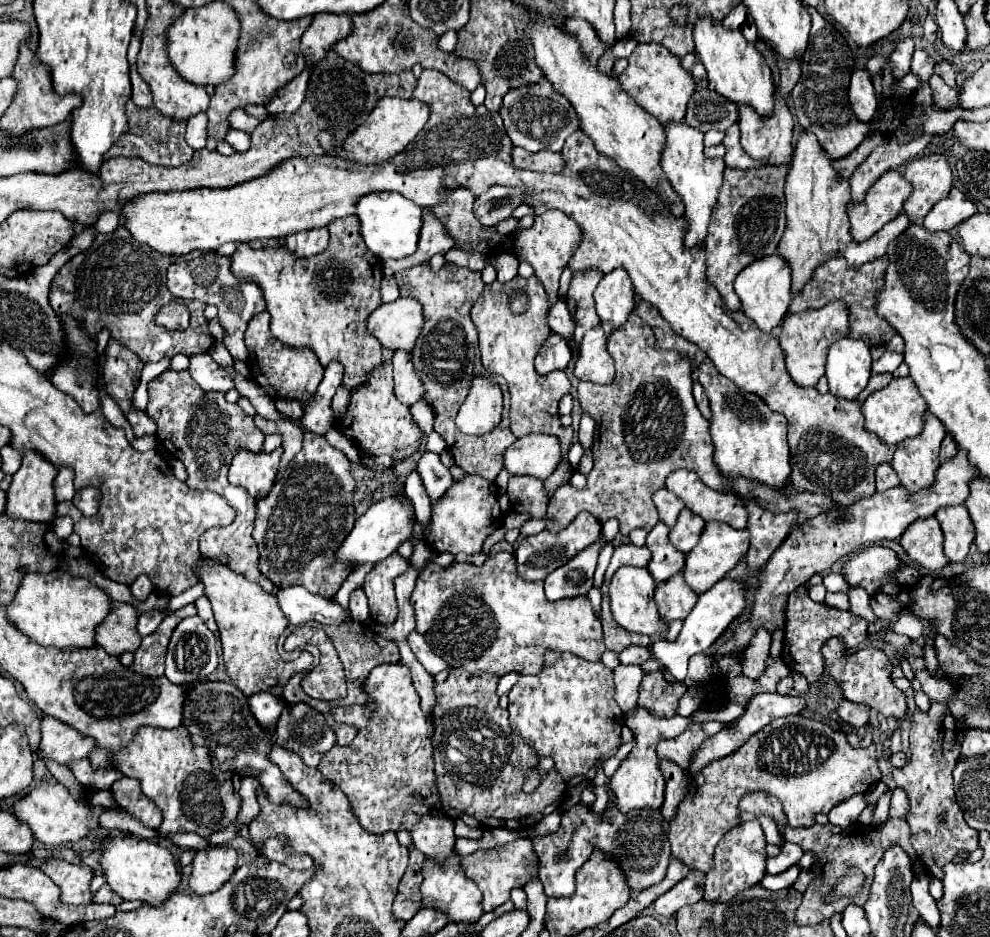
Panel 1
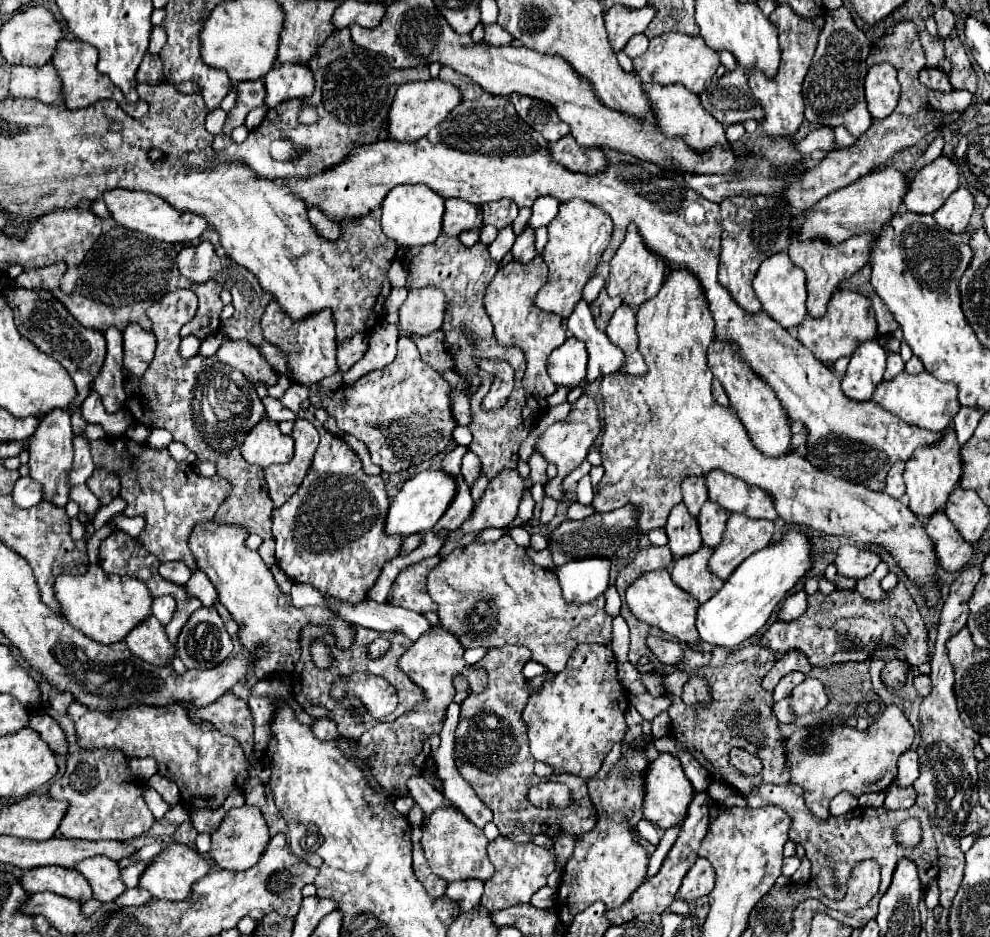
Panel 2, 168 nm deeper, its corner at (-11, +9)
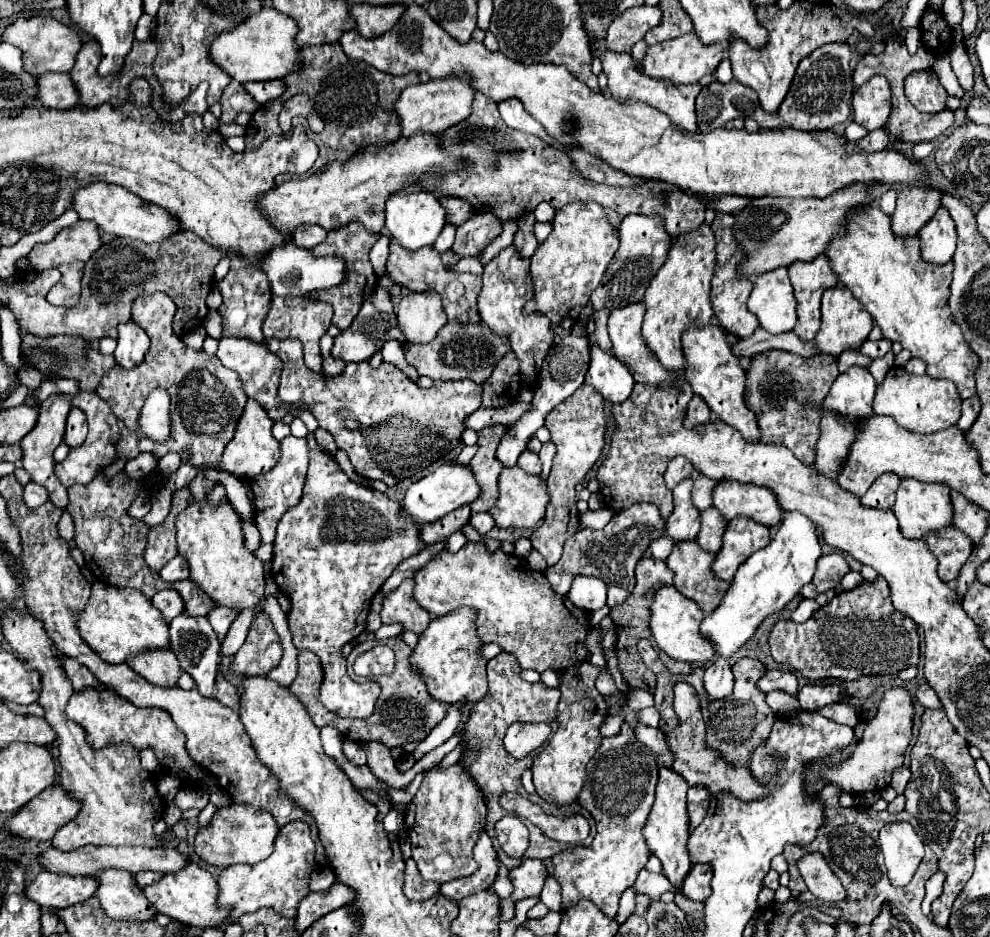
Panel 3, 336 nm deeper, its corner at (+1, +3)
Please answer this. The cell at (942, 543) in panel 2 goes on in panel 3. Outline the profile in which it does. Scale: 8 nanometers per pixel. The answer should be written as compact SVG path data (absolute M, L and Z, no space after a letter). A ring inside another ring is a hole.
M956 527L932 533L932 537L926 537L926 543L938 559L938 577L946 583L958 577L962 565L974 549L974 541Z

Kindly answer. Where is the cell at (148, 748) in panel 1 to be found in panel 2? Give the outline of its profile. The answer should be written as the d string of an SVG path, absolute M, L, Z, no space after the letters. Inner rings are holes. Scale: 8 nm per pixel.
M72 703L68 707L68 717L76 725L76 743L86 749L116 749L128 759L134 757L154 757L160 775L174 781L180 787L180 799L188 809L208 807L218 809L222 801L234 791L236 777L242 769L248 769L246 755L240 743L222 735L212 723L194 723L188 709L180 705L172 707L148 707L134 705L122 713L102 713L80 707Z

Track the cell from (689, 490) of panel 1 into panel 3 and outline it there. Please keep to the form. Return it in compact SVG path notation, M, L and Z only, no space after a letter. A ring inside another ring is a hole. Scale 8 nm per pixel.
M724 479L714 489L714 507L730 521L734 517L752 517L754 521L774 527L782 521L778 497L768 487L756 487Z

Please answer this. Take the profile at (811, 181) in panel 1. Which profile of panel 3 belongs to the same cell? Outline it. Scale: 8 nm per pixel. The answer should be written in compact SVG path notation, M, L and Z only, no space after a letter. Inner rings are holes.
M824 255L816 257L812 263L798 261L790 265L788 271L798 301L798 323L794 333L802 341L812 341L820 329L822 293L838 283L836 273L830 269L830 261Z

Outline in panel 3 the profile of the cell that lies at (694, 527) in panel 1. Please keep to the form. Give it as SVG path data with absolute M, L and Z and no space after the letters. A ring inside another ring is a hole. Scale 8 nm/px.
M710 507L710 509L702 511L702 529L696 537L700 547L708 553L718 553L722 547L722 535L724 535L726 525L728 525L728 521L720 515L718 509Z

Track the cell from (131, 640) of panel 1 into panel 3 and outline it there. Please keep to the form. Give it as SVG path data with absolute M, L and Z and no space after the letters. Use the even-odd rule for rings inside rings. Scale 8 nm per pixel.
M152 651L152 653L140 653L136 657L130 657L126 661L140 677L144 677L152 685L162 687L176 687L182 669L172 651Z

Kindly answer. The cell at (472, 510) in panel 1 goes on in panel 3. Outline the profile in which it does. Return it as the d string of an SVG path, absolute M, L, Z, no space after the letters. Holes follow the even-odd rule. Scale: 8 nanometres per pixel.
M520 467L502 469L500 473L500 499L496 509L492 509L492 517L496 519L496 527L536 527L540 519L544 519L546 507L550 503L546 481L540 475L532 475L522 471Z

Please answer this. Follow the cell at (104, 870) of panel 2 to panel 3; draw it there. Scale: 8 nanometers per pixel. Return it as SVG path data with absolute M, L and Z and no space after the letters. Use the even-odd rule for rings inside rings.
M106 869L96 875L100 887L96 897L100 897L102 909L110 919L116 921L152 921L158 911L148 903L142 893L142 887L136 885L136 879L128 871Z

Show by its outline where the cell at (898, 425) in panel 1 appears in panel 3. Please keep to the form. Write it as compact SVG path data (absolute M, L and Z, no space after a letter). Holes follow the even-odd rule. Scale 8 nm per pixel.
M892 367L886 373L886 379L876 387L874 413L890 415L900 427L914 433L936 433L958 423L960 403L962 399L952 381L934 379L930 375L912 375L904 367Z

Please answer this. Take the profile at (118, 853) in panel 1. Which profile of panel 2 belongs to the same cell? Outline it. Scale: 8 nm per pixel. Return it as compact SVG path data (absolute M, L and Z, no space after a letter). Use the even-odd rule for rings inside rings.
M168 843L158 855L154 855L152 863L146 865L144 873L140 875L140 883L138 887L150 891L156 899L164 899L164 901L180 901L186 895L190 895L192 885L202 879L206 873L210 871L210 863L208 859L200 857L194 849L190 849L188 845L182 843Z

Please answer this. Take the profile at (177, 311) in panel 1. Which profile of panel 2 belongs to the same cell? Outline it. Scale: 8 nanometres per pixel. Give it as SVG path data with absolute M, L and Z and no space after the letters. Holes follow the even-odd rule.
M178 289L176 293L166 293L148 309L152 319L152 329L158 341L156 355L142 375L142 379L126 377L126 407L146 427L164 427L174 435L174 441L184 443L196 453L200 461L210 461L216 465L216 475L232 483L232 499L222 503L216 511L214 521L234 527L244 527L248 533L260 535L264 541L260 545L260 555L268 567L274 561L274 537L270 531L270 513L274 509L268 497L262 469L244 463L240 447L246 435L256 423L266 419L260 397L254 387L232 367L224 367L216 357L190 357L182 359L178 355L180 329L196 315L198 299L190 289Z

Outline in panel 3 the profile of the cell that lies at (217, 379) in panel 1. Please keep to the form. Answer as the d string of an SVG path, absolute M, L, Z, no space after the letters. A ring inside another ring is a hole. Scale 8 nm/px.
M222 337L220 339L220 347L216 357L222 361L224 367L236 371L240 375L240 381L244 385L244 391L248 397L256 399L270 415L272 421L282 421L284 415L288 415L292 409L304 409L308 411L308 405L304 401L298 403L286 403L278 397L278 385L280 385L280 375L282 375L282 361L280 357L276 357L268 345L264 343L256 343L250 339L240 339L240 337Z

